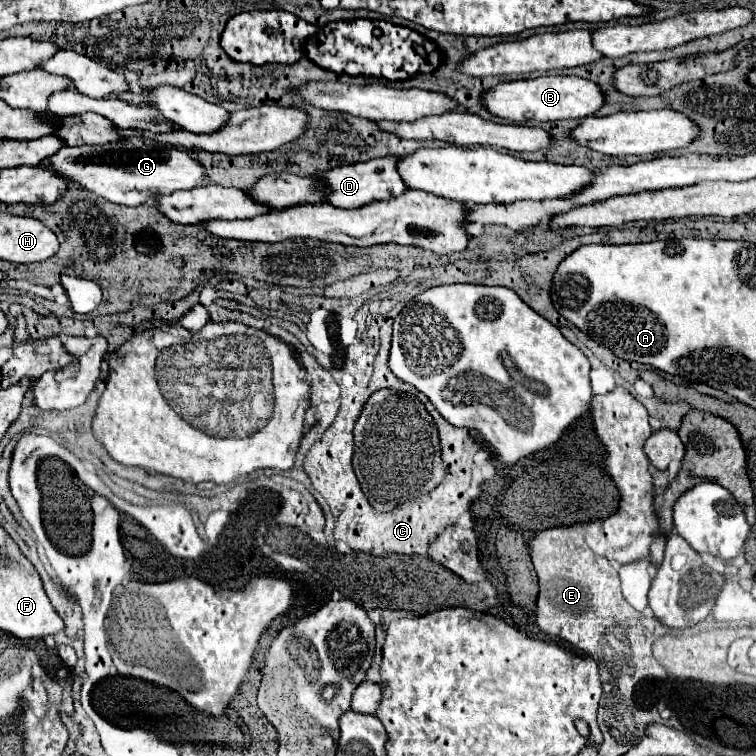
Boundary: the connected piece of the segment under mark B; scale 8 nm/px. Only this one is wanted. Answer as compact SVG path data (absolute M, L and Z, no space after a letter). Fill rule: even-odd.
M539 76L527 80L499 82L481 96L481 104L487 108L489 114L507 118L511 122L525 122L525 120L555 122L569 118L581 120L585 116L593 116L601 108L603 100L605 96L597 84L577 76Z

